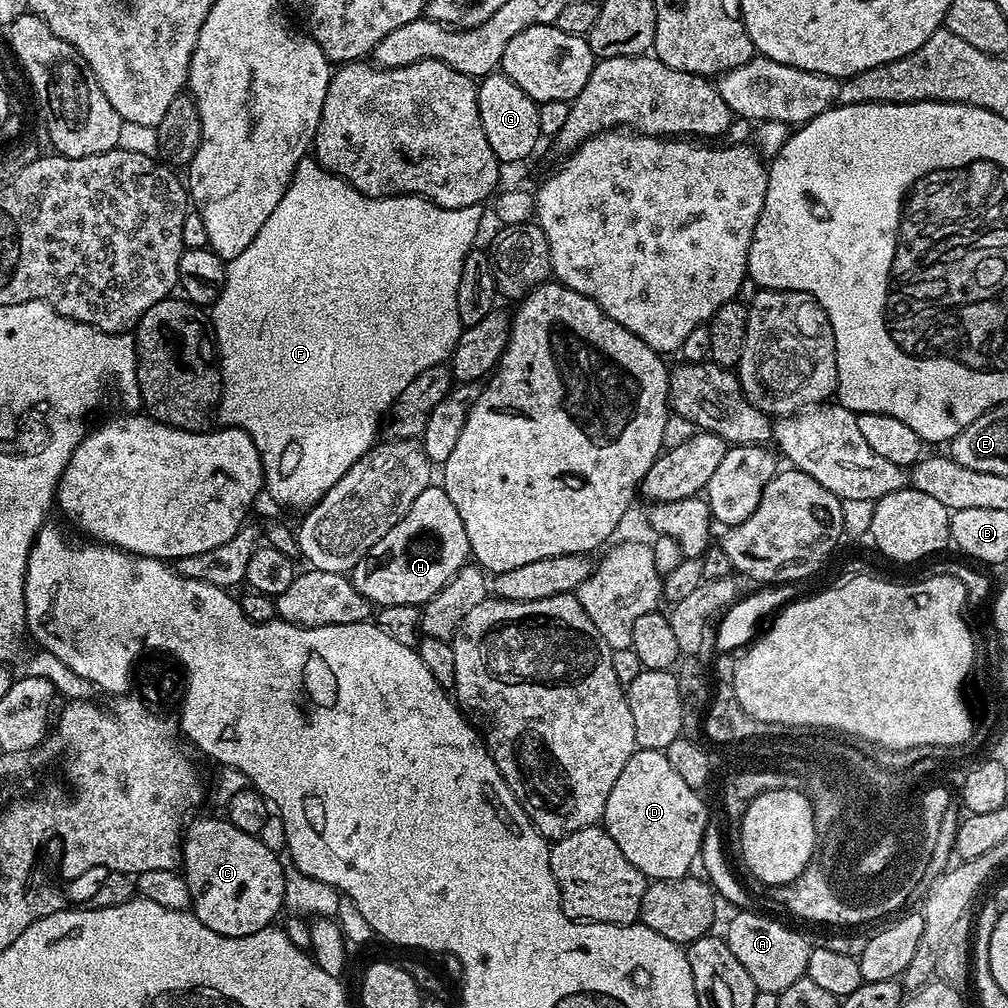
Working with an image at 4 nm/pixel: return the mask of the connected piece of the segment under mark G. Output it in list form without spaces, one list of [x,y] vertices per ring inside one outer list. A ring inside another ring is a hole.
[[[499,70],[491,76],[483,77],[478,87],[478,110],[482,118],[482,130],[486,130],[486,142],[490,142],[490,150],[494,150],[497,160],[504,166],[526,159],[535,150],[536,143],[542,140],[538,126],[540,105],[527,96],[522,86],[515,84]]]

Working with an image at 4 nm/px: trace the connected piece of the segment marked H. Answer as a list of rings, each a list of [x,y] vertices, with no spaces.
[[[430,486],[422,490],[418,498],[414,498],[414,506],[406,510],[404,517],[382,538],[378,538],[374,546],[370,546],[368,553],[352,568],[350,579],[353,586],[367,600],[372,601],[373,605],[418,604],[423,606],[430,598],[434,598],[434,594],[438,594],[438,590],[442,590],[442,586],[446,586],[446,582],[450,582],[450,578],[454,578],[454,574],[458,574],[458,570],[469,563],[469,560],[466,526],[462,526],[462,518],[458,510],[454,510],[454,502],[450,502],[443,487]]]

